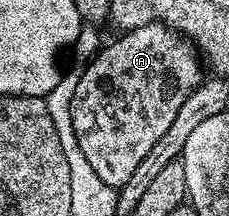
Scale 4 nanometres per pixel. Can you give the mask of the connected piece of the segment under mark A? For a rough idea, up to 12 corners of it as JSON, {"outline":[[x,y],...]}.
{"outline":[[146,22],[70,91],[84,160],[121,188],[204,81],[195,43]]}

